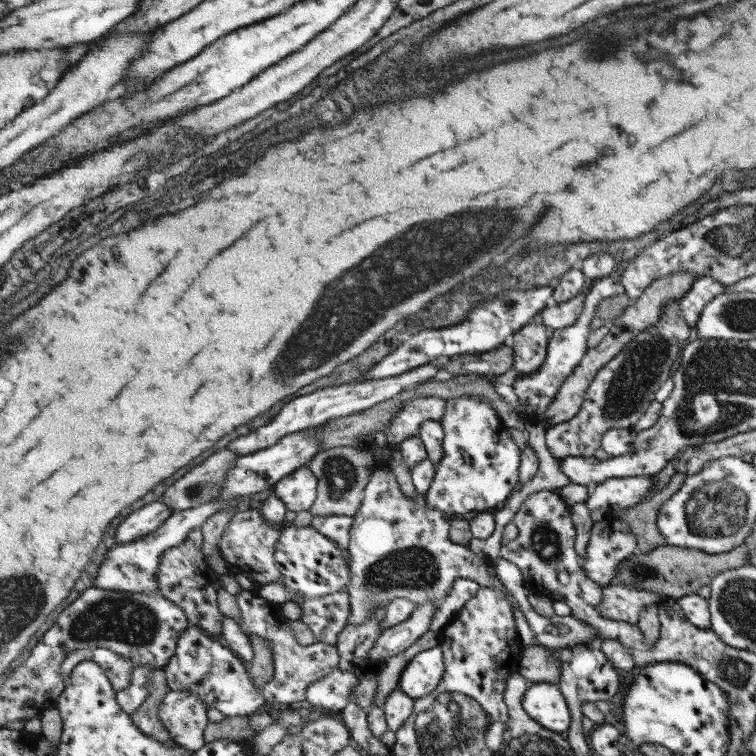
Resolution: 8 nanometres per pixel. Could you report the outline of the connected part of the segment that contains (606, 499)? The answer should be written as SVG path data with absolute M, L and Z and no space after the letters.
M653 475L612 478L593 487L585 500L590 511L597 509L623 510L637 505L641 498L651 490Z

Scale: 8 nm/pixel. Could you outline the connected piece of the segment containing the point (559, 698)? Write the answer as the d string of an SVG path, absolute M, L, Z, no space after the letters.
M551 681L533 683L523 697L523 708L539 724L555 732L565 734L573 723L573 714L562 688Z

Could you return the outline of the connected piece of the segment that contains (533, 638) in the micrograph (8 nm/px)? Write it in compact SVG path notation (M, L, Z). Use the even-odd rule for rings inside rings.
M379 464L372 475L371 482L365 490L365 498L363 498L361 509L357 510L358 514L354 517L354 525L351 527L350 554L352 572L352 581L347 586L347 591L351 598L351 616L348 624L353 626L361 626L365 622L369 622L369 618L373 616L377 606L388 606L391 600L395 598L409 598L411 602L415 602L418 606L425 604L427 600L431 600L435 604L435 608L442 606L445 598L449 596L451 588L459 578L470 578L475 582L483 584L485 588L495 588L507 594L509 602L515 608L516 626L522 637L526 649L539 649L540 642L537 639L537 633L533 631L527 615L523 613L523 609L519 606L519 601L515 596L511 595L511 591L507 590L507 585L501 581L501 578L491 571L493 560L479 557L477 553L471 551L468 545L457 544L450 539L450 528L452 517L447 516L445 512L430 508L427 501L427 495L418 493L415 498L408 498L403 494L397 476L393 471L386 468L385 465Z

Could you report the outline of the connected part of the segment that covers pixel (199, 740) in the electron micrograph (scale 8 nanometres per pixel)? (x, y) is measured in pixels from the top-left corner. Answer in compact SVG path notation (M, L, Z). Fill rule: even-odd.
M172 690L161 703L161 720L179 745L192 751L205 745L208 705L195 692Z

